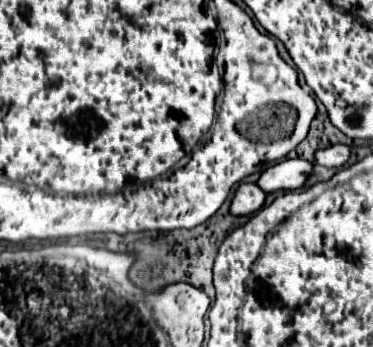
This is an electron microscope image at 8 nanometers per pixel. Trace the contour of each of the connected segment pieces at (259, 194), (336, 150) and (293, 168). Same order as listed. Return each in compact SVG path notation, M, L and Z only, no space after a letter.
M240 184L232 204L230 204L230 214L232 216L248 216L254 214L262 208L266 194L256 186L256 184Z
M336 144L336 146L330 146L330 148L324 148L324 150L318 150L314 154L314 162L320 164L320 166L328 166L328 168L340 168L346 164L350 156L350 148L344 146L344 144Z
M294 158L294 160L282 160L270 168L266 168L260 178L258 178L258 186L270 194L270 192L278 192L278 190L298 190L304 186L306 178L312 172L312 164L302 160L302 158Z

